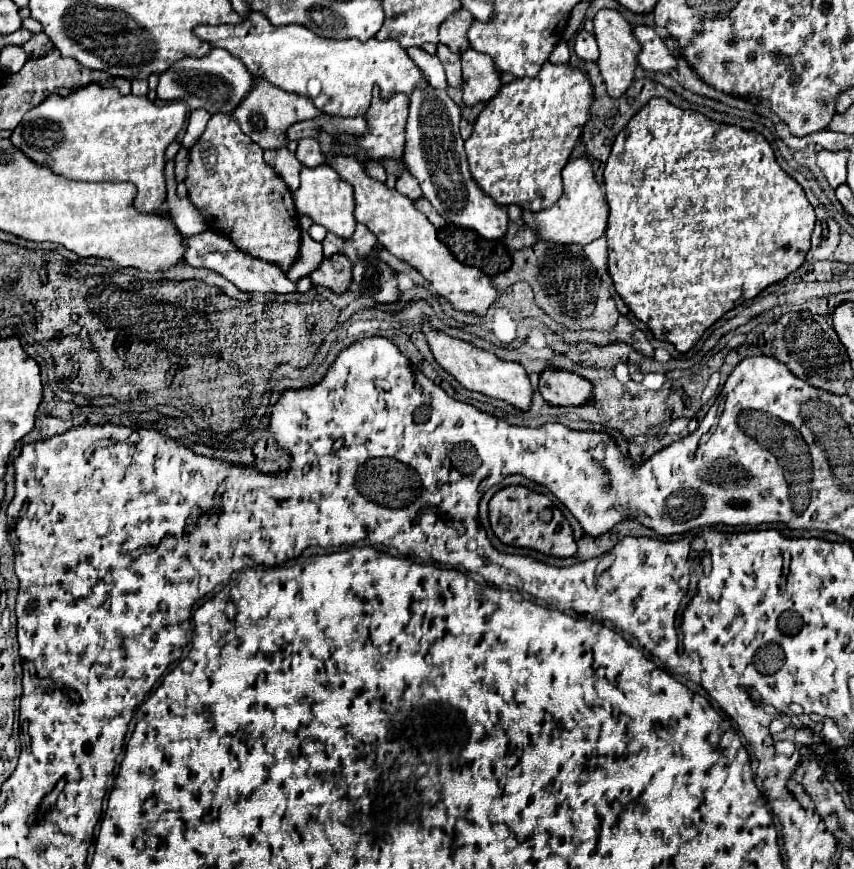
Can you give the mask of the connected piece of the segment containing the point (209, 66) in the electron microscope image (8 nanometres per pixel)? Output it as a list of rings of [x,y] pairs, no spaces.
[[[211,49],[209,55],[201,59],[183,57],[175,61],[165,73],[159,75],[159,87],[157,97],[159,99],[187,99],[187,105],[191,109],[205,109],[211,115],[213,113],[233,113],[235,107],[247,97],[255,83],[255,77],[247,71],[247,67],[227,53],[225,49]]]

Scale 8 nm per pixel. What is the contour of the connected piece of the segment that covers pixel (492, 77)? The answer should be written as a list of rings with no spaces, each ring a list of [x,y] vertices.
[[[467,49],[461,53],[463,63],[463,101],[465,105],[475,105],[481,101],[489,101],[503,87],[501,73],[495,69],[491,57],[477,53],[475,49]]]

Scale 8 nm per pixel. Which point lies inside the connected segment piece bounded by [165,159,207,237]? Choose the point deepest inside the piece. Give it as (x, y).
(190, 222)

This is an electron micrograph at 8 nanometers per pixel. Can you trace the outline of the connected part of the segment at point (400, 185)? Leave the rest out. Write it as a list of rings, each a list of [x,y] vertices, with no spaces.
[[[403,171],[403,173],[401,173],[401,177],[397,179],[397,191],[399,191],[399,193],[403,193],[405,197],[409,197],[411,201],[417,201],[417,199],[421,199],[421,197],[423,197],[421,187],[419,187],[419,183],[417,183],[417,179],[415,179],[409,171]]]

